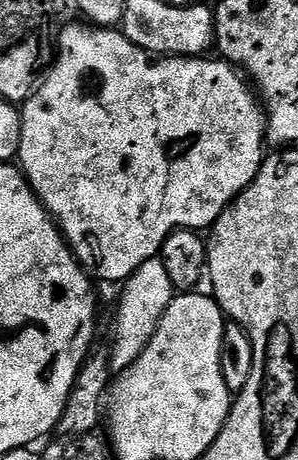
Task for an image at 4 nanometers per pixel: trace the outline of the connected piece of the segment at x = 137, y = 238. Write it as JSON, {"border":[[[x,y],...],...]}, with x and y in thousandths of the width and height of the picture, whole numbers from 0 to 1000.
{"border":[[[268,50],[272,54],[232,54],[218,65],[201,65],[198,78],[185,89],[188,124],[168,139],[144,174],[128,183],[114,204],[94,220],[67,230],[70,265],[77,267],[77,302],[70,317],[57,330],[64,343],[64,365],[84,378],[84,387],[97,391],[97,402],[111,409],[111,420],[138,443],[148,446],[151,457],[161,459],[164,470],[191,483],[191,496],[205,500],[208,515],[232,526],[232,539],[245,543],[245,557],[258,561],[258,570],[275,585],[299,596],[302,604],[339,611],[393,611],[389,615],[416,615],[433,600],[453,589],[466,589],[466,580],[480,580],[480,572],[493,572],[510,559],[537,552],[547,528],[577,511],[587,498],[644,498],[651,502],[701,502],[711,500],[718,485],[735,476],[735,467],[748,467],[748,459],[789,430],[819,415],[822,409],[846,398],[856,380],[869,372],[876,352],[896,339],[896,309],[889,302],[889,241],[852,196],[842,191],[839,178],[785,143],[772,141],[752,128],[725,128],[728,133],[688,133],[685,122],[668,124],[547,124],[530,122],[517,128],[487,109],[470,107],[453,93],[440,93],[440,85],[426,85],[416,70],[396,67],[379,59],[315,59],[299,50]]]}

